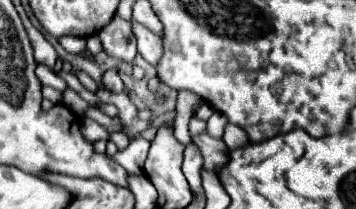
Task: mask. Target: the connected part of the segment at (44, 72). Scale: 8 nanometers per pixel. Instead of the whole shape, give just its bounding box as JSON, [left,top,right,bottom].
[36,64,68,92]

